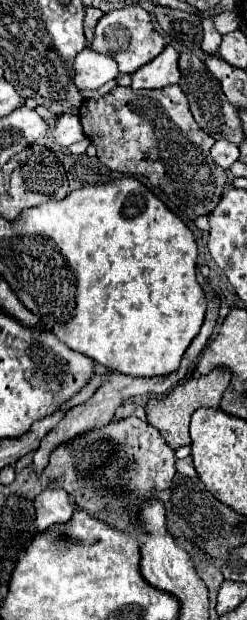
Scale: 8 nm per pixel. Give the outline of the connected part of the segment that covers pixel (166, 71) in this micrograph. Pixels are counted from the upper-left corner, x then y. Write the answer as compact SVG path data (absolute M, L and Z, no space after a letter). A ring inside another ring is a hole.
M165 46L165 50L149 64L139 68L133 76L133 90L139 88L165 88L169 84L177 84L181 80L179 72L179 52L173 46Z

